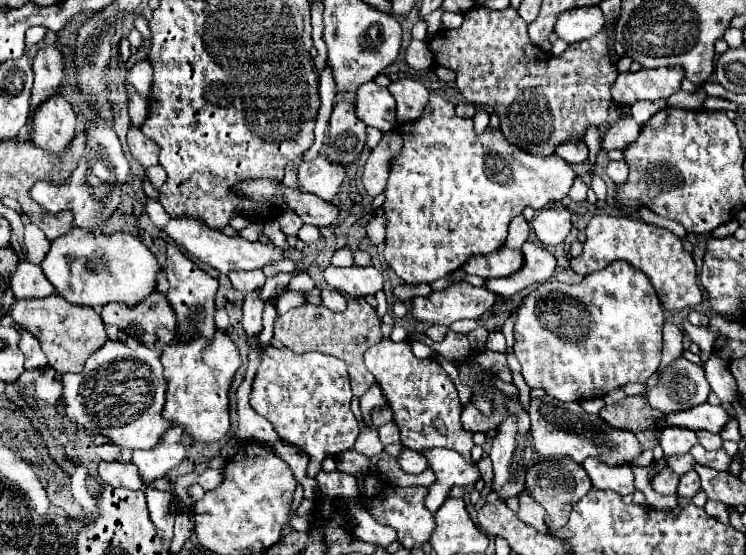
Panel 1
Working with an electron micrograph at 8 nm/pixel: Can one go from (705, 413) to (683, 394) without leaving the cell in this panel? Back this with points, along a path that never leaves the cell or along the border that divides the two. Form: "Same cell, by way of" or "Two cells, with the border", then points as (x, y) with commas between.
Two cells, with the border (665, 415), (670, 414), (670, 412), (689, 410), (690, 408), (694, 408), (694, 406), (699, 406), (700, 404), (707, 402)

